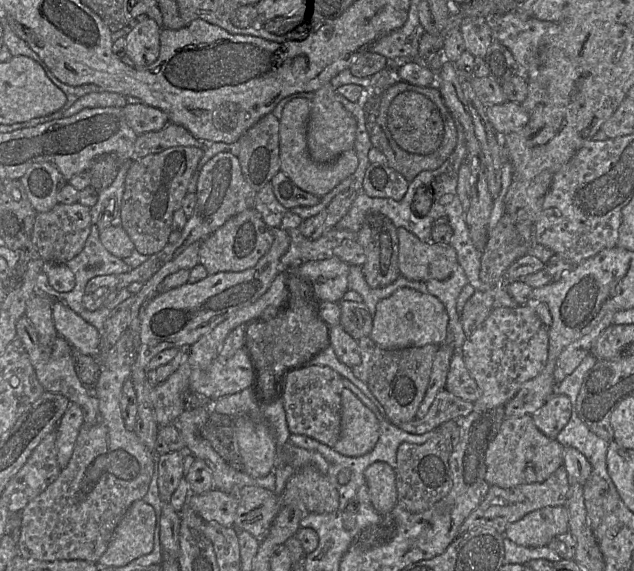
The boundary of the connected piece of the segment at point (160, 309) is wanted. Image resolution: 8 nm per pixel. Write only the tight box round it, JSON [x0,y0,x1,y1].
[136,228,291,370]

